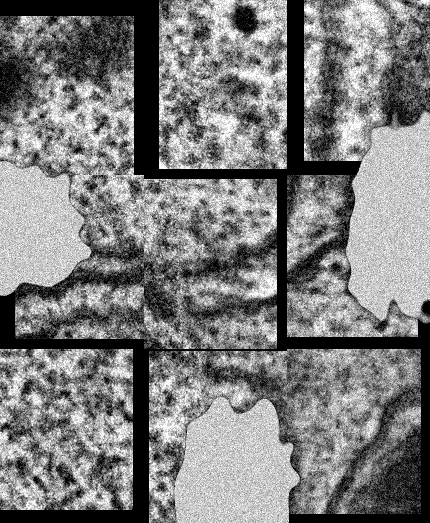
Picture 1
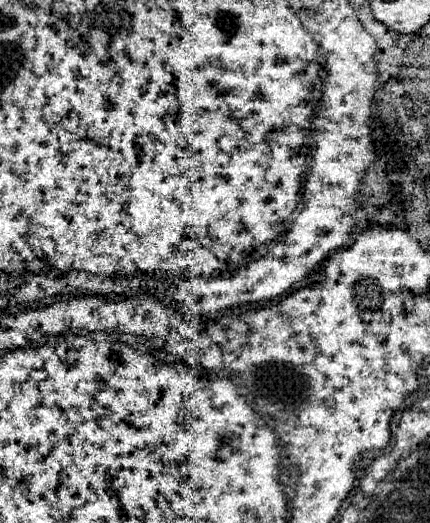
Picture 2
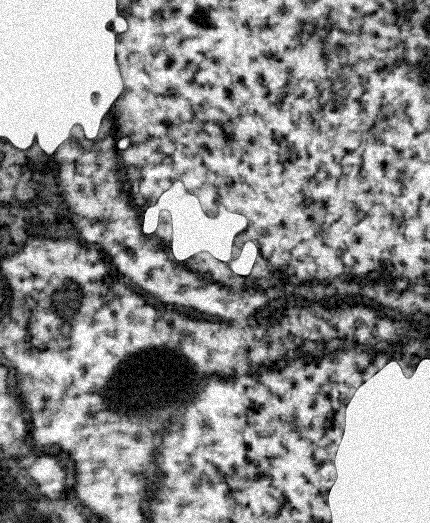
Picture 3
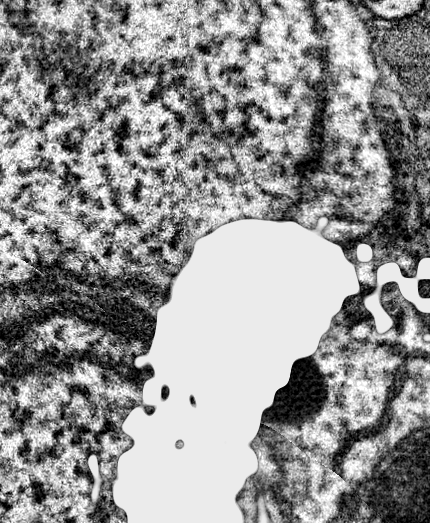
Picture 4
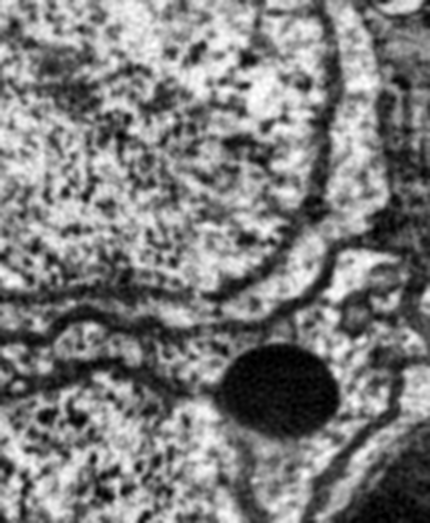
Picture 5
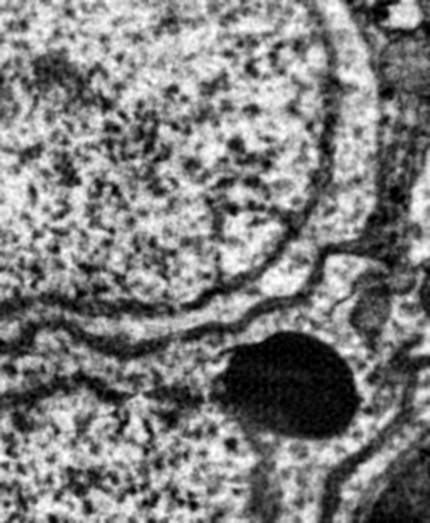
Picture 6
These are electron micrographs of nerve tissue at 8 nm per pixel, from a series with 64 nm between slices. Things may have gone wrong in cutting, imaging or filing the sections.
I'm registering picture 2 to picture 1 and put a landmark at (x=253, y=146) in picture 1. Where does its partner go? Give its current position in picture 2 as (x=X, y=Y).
(x=235, y=146)

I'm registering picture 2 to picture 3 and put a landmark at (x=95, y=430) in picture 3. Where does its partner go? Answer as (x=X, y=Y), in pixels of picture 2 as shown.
(x=330, y=430)

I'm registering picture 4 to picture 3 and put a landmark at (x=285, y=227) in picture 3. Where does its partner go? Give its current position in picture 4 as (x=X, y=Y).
(x=129, y=217)

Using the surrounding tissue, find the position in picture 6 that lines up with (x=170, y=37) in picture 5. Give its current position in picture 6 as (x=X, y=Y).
(x=159, y=45)

